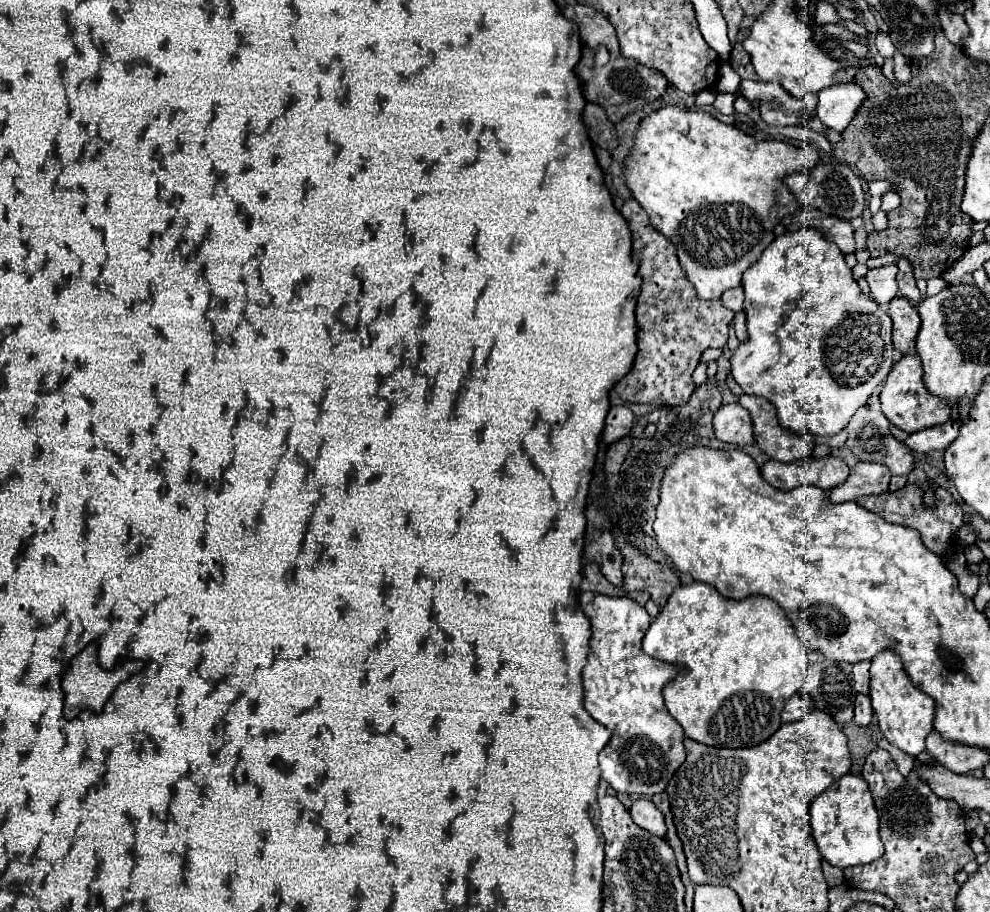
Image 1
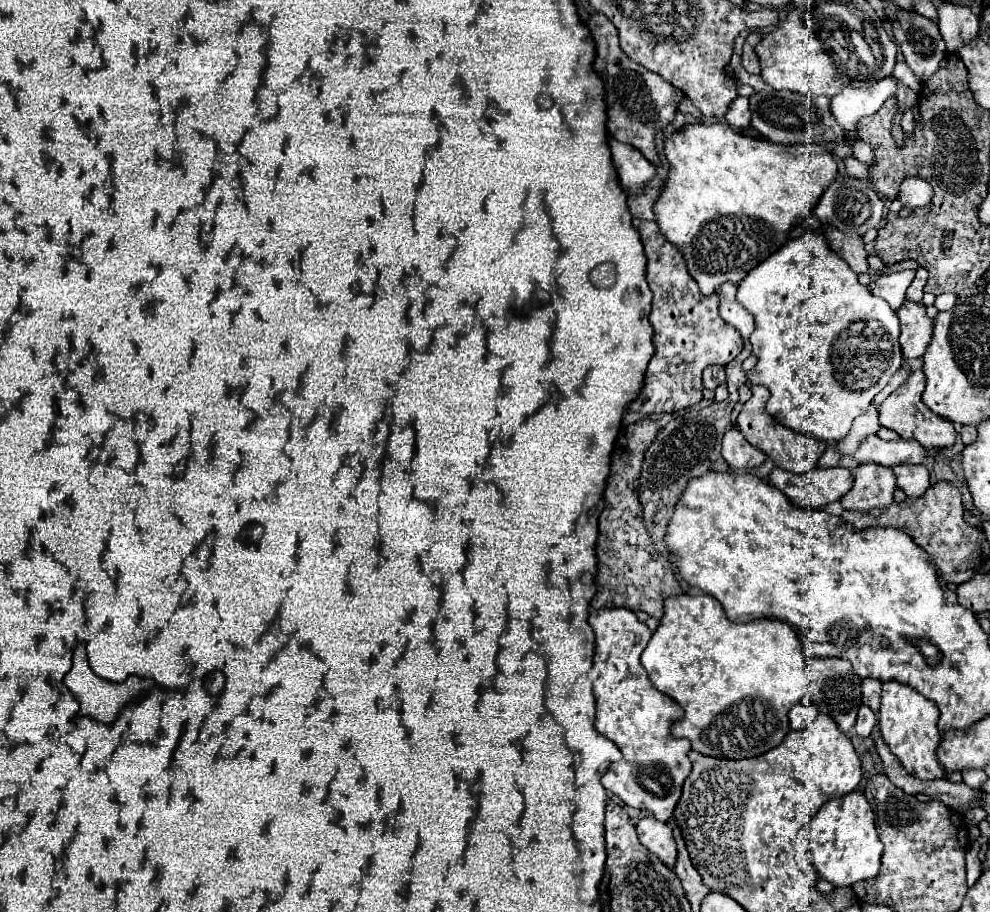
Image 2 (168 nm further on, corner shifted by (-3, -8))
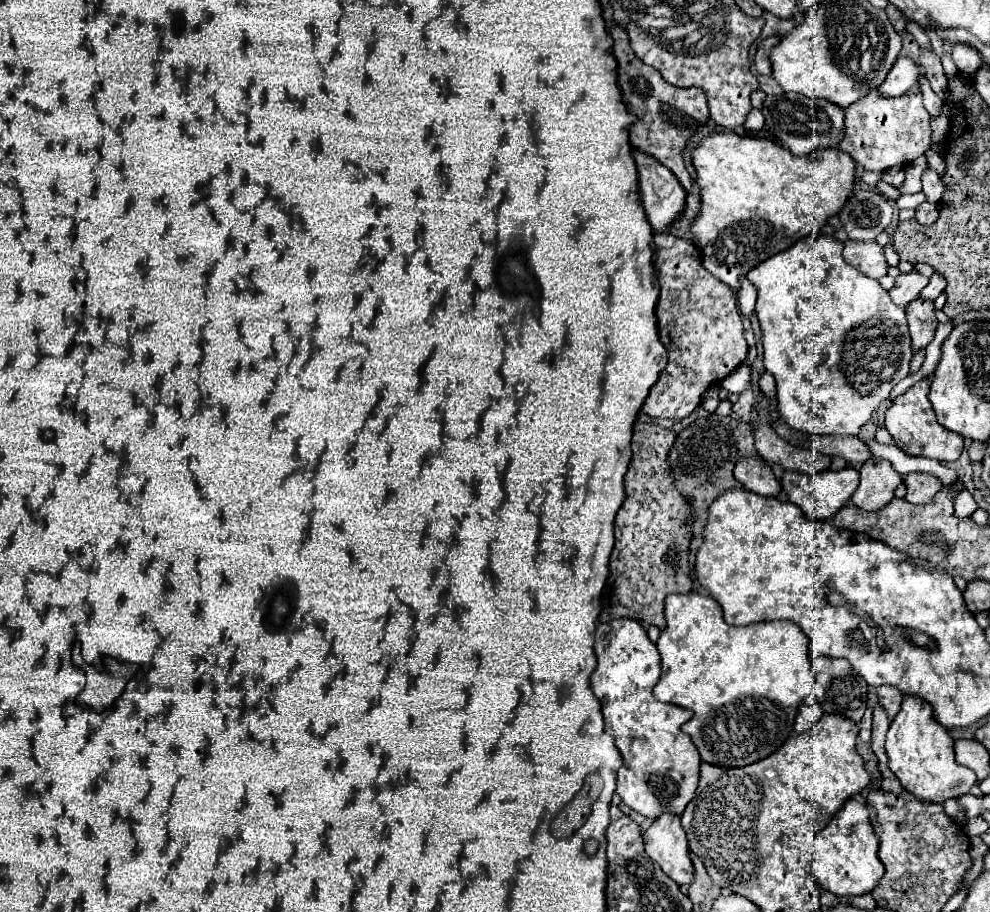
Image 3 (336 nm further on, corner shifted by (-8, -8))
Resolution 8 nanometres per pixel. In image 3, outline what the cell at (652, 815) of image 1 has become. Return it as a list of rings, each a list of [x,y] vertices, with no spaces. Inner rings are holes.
[[[663,813],[653,821],[653,825],[643,831],[645,851],[655,859],[661,869],[677,881],[681,887],[687,887],[693,879],[693,865],[689,859],[687,837],[681,827],[681,817]]]

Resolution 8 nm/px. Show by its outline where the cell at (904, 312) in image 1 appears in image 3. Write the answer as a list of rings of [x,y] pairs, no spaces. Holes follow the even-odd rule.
[[[915,299],[907,305],[907,323],[911,333],[911,347],[913,351],[925,349],[935,335],[937,329],[937,317],[933,301],[927,299]]]

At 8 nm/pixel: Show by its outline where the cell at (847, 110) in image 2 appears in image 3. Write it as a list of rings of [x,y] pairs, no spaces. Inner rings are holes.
[[[899,57],[885,81],[877,87],[877,91],[881,93],[881,97],[901,97],[917,83],[919,73],[919,67],[911,59]]]

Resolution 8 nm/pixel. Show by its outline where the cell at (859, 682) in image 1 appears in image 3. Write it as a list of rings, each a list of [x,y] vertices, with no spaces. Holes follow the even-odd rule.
[[[881,685],[881,687],[877,687],[875,691],[877,691],[879,705],[887,711],[889,721],[893,721],[893,717],[897,715],[897,711],[899,711],[899,707],[901,707],[903,693],[901,693],[897,687],[891,687],[891,685]]]

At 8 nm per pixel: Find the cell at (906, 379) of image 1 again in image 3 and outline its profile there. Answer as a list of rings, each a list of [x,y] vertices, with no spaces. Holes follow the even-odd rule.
[[[921,379],[899,395],[893,405],[885,411],[885,427],[893,435],[893,441],[907,455],[921,455],[937,461],[957,461],[963,451],[963,437],[937,423],[929,401],[929,381]]]

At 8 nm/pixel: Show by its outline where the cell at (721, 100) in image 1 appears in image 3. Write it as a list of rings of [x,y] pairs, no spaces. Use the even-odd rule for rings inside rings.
[[[751,109],[743,125],[745,125],[745,129],[759,131],[759,129],[763,129],[763,123],[765,123],[765,121],[763,121],[763,115],[761,115],[761,111],[759,111],[759,109]]]

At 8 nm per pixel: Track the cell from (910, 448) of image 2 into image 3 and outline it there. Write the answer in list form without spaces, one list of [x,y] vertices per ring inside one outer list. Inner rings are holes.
[[[821,435],[813,437],[809,449],[825,453],[825,455],[839,455],[845,457],[849,463],[865,463],[871,459],[871,449],[865,441],[859,437],[849,437],[849,435]]]

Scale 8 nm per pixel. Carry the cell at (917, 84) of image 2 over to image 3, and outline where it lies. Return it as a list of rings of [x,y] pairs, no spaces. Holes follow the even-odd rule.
[[[921,75],[919,77],[919,85],[921,85],[921,95],[923,95],[923,105],[925,109],[931,113],[931,117],[937,117],[941,113],[941,107],[943,107],[943,99],[931,91],[931,85],[929,81]]]

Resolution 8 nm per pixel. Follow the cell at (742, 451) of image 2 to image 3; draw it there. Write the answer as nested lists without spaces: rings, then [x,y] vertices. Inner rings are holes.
[[[745,457],[745,461],[737,461],[735,479],[749,491],[759,495],[779,495],[781,485],[775,479],[771,467],[763,457]]]

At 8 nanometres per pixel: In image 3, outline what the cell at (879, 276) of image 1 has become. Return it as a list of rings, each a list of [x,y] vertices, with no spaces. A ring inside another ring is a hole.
[[[901,273],[895,277],[895,287],[889,291],[895,305],[909,305],[913,299],[919,297],[919,291],[929,283],[929,277],[923,277],[921,273]]]

